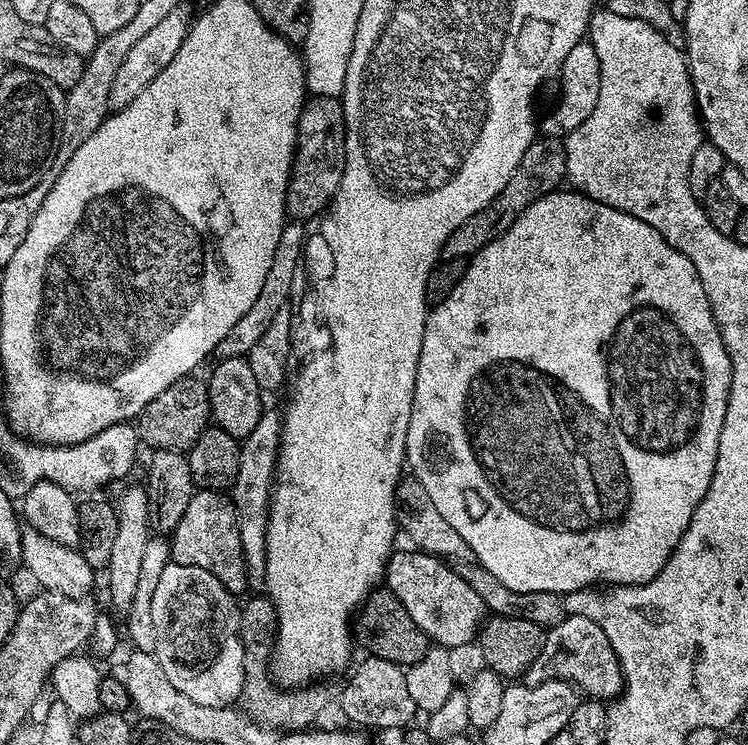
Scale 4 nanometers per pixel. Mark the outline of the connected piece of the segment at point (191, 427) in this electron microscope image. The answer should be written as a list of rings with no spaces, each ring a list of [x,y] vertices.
[[[195,375],[183,376],[178,382],[166,386],[162,394],[152,397],[150,406],[138,417],[139,439],[149,444],[149,449],[161,452],[187,453],[198,442],[198,438],[209,427],[212,411],[208,386],[203,379],[195,380]]]

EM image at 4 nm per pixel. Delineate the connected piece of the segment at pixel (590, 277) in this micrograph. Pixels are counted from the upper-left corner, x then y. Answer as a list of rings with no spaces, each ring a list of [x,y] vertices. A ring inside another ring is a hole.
[[[557,190],[548,196],[538,198],[529,204],[527,210],[510,226],[508,232],[502,233],[495,244],[482,246],[476,255],[467,261],[462,278],[454,290],[436,307],[428,313],[428,321],[422,334],[422,354],[418,354],[418,374],[414,378],[414,402],[410,410],[410,426],[406,430],[406,457],[407,467],[412,468],[411,475],[430,494],[430,502],[438,506],[438,514],[462,534],[466,546],[470,546],[475,563],[480,567],[490,570],[498,582],[510,586],[515,592],[554,592],[563,594],[582,590],[596,585],[615,586],[618,584],[645,584],[655,578],[666,566],[670,554],[678,546],[678,542],[690,526],[694,518],[694,512],[710,482],[714,478],[714,466],[718,458],[718,438],[722,434],[722,422],[726,418],[726,402],[730,398],[730,378],[732,377],[732,363],[730,354],[722,342],[720,327],[716,325],[716,319],[712,313],[710,302],[706,298],[706,290],[702,290],[702,278],[698,278],[698,270],[694,270],[694,262],[686,258],[676,248],[672,248],[668,242],[656,230],[654,226],[646,226],[642,218],[634,218],[629,212],[623,212],[617,208],[607,208],[601,200],[592,200],[579,190]]]

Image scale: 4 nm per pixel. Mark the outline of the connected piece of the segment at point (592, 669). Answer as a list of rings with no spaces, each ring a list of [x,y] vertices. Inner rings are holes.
[[[565,615],[558,626],[547,629],[542,654],[534,658],[532,665],[525,670],[522,680],[531,685],[540,684],[543,680],[566,680],[585,697],[601,702],[611,702],[624,691],[624,675],[620,659],[614,654],[614,646],[610,646],[610,640],[606,638],[606,634],[602,634],[602,626],[598,626],[598,622],[590,622],[590,618],[585,616]]]

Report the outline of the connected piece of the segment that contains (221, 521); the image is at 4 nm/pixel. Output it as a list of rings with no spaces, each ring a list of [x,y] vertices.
[[[198,490],[182,514],[182,522],[170,534],[171,563],[182,566],[198,566],[198,570],[210,570],[226,591],[233,594],[247,593],[247,570],[243,560],[242,541],[238,534],[235,506],[224,492]]]

